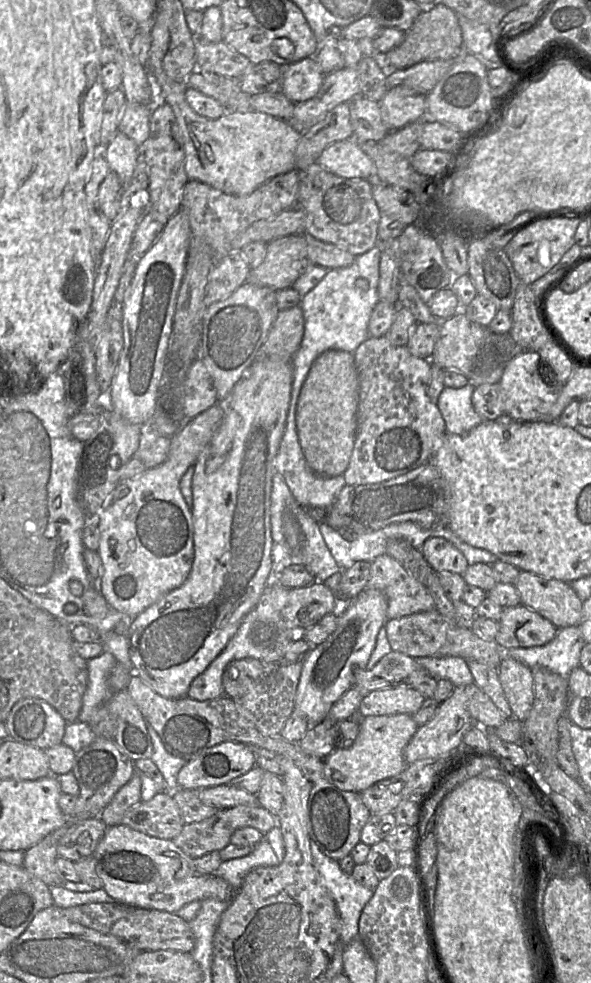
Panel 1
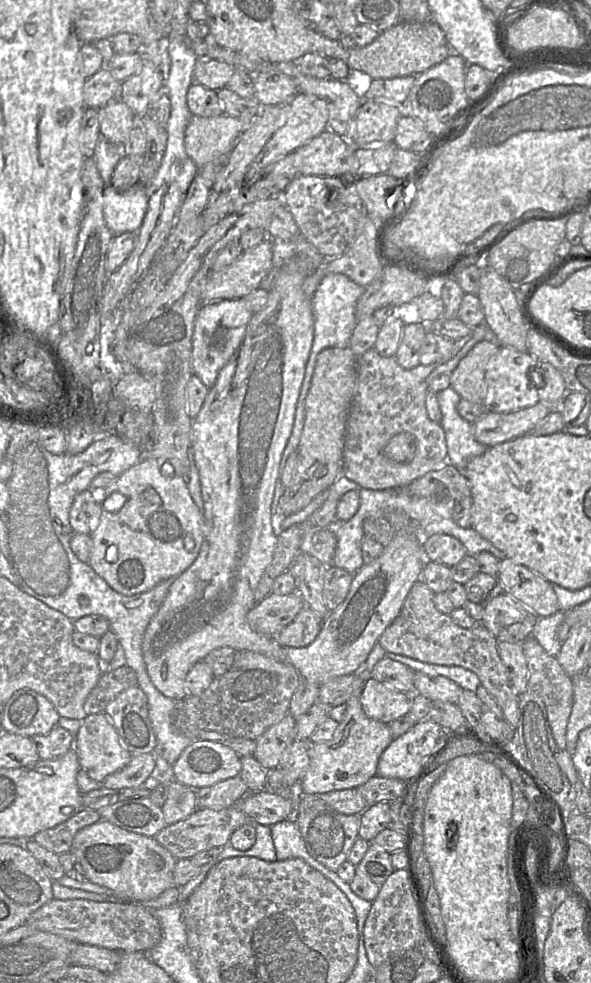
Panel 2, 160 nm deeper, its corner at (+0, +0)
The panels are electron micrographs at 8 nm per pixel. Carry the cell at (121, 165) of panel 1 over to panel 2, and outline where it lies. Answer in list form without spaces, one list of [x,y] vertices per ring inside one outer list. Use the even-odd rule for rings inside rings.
[[[117,97],[99,108],[99,121],[101,137],[123,146],[137,123],[137,116]]]

